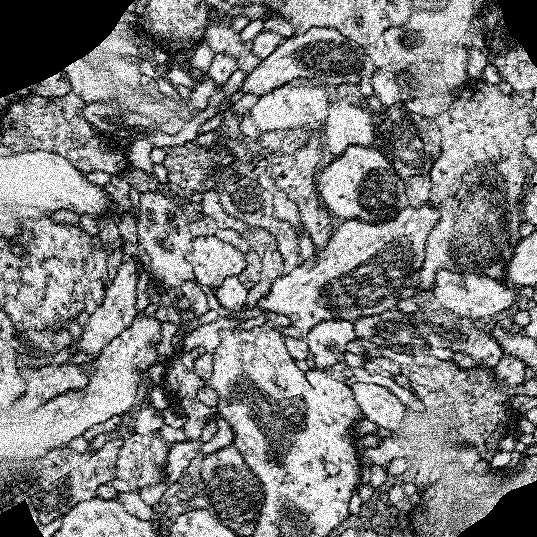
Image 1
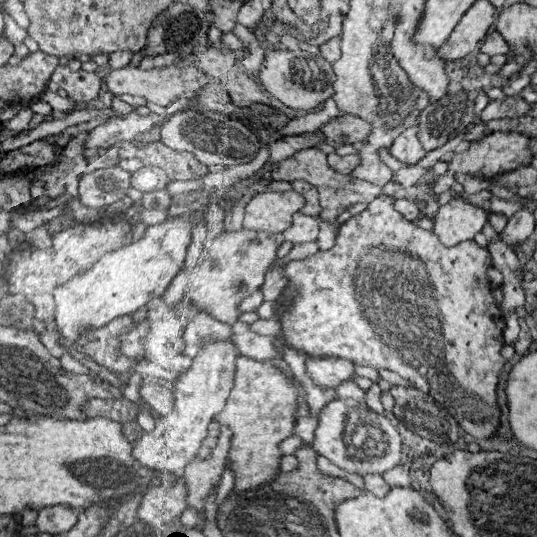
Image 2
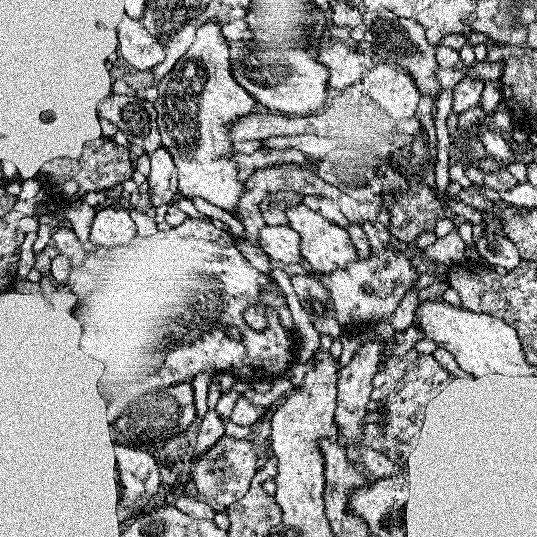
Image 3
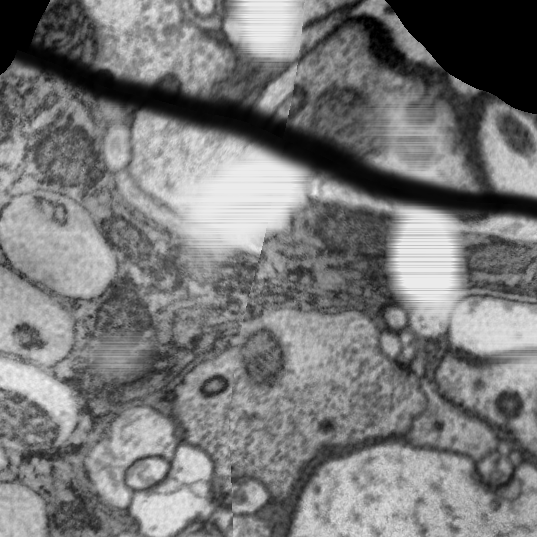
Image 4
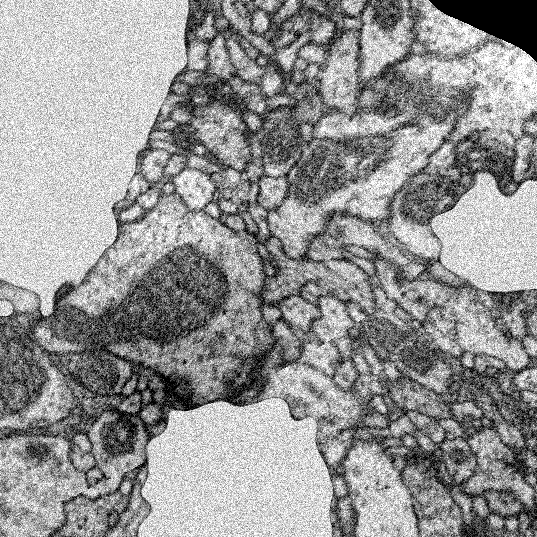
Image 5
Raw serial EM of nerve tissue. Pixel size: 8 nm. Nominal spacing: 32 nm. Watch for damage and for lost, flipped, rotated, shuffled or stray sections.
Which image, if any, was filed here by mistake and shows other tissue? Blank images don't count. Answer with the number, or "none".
4

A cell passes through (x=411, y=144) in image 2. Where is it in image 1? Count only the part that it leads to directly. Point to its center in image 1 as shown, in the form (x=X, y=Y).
(x=324, y=344)

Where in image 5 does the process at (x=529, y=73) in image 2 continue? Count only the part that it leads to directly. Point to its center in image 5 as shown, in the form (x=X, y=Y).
(x=270, y=82)

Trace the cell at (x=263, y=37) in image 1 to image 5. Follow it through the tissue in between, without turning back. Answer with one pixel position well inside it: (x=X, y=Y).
(x=531, y=346)

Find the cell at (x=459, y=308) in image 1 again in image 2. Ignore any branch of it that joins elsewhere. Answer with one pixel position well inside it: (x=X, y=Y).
(x=472, y=29)

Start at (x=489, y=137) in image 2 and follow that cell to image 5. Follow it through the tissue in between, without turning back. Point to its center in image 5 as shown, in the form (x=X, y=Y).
(x=215, y=125)

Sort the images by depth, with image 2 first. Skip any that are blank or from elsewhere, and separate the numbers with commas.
2, 5, 3, 1

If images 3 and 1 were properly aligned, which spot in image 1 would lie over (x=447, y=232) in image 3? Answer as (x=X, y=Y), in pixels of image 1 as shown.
(x=153, y=152)

